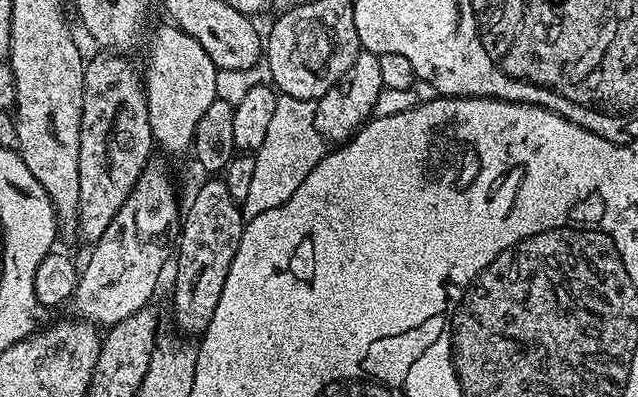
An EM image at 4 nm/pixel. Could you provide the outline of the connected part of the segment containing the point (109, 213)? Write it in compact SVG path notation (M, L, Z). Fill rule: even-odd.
M104 50L99 53L101 56L96 56L87 61L84 65L84 81L82 82L82 130L80 131L80 145L78 146L78 198L80 199L80 223L78 225L79 235L84 235L89 242L95 242L96 240L102 238L102 234L106 233L106 228L110 225L111 219L114 218L115 215L118 214L119 210L122 208L122 204L126 202L126 198L130 194L135 183L138 182L139 176L142 175L146 166L149 165L150 159L148 159L148 155L151 154L152 148L154 149L154 141L152 139L152 131L150 130L150 114L148 113L148 103L146 102L146 90L144 89L144 78L139 67L135 68L134 65L131 64L130 61L127 60L127 55L117 54L112 50Z

